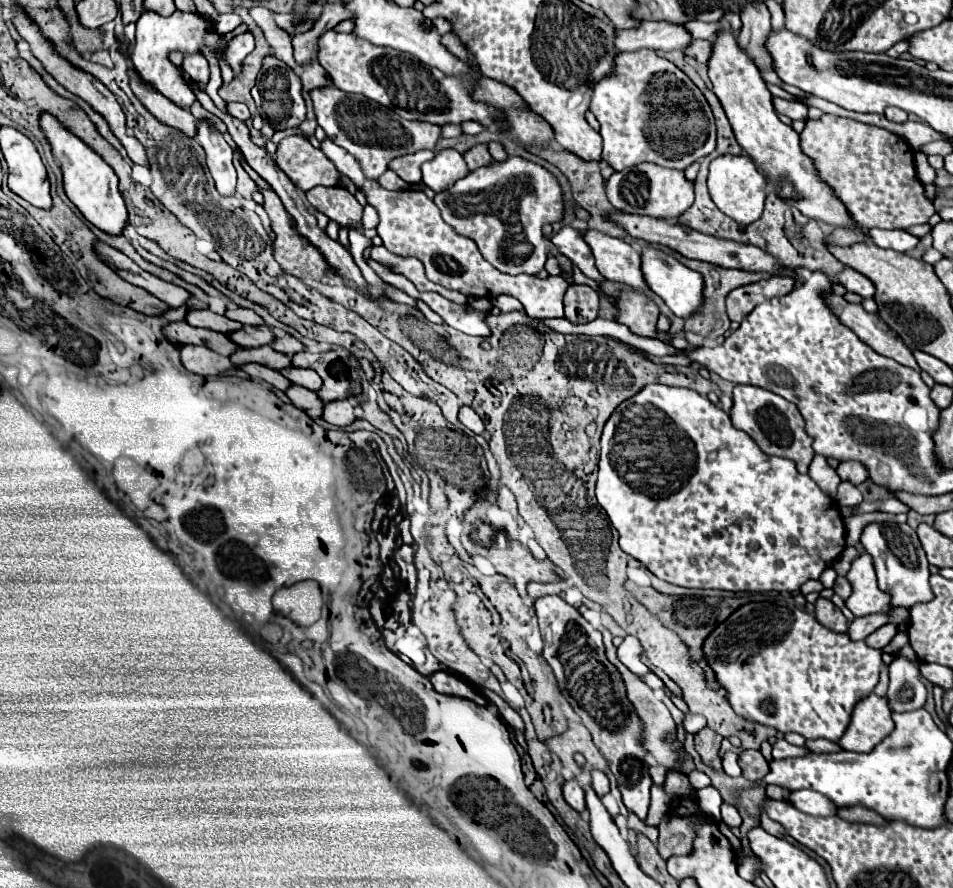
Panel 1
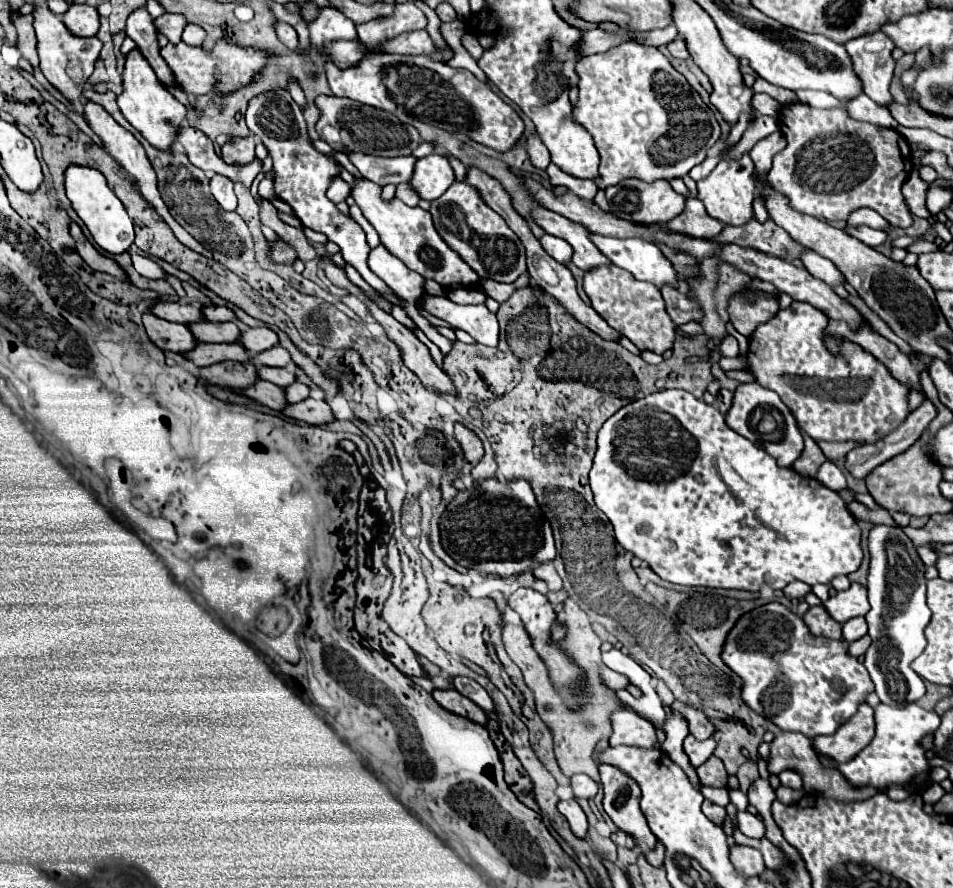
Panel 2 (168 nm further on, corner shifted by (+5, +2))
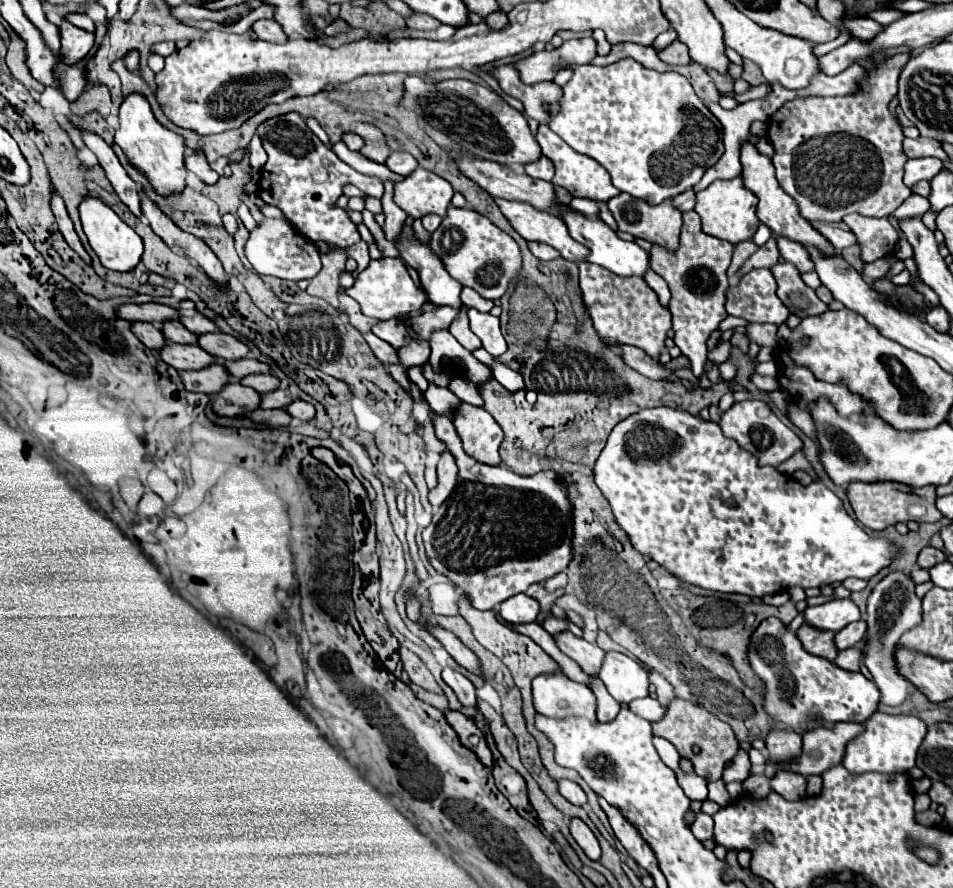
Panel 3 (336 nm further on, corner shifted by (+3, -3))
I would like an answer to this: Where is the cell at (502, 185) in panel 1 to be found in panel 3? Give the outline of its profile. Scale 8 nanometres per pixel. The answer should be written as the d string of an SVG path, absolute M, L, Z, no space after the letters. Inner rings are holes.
M449 205L441 225L431 233L431 249L439 255L453 279L465 287L473 287L487 299L499 299L521 271L519 245L509 241L509 235L493 225L485 215L469 207Z

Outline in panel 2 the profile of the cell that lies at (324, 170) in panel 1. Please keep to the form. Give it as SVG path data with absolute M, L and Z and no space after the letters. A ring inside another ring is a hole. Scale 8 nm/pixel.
M335 178L335 182L331 184L331 188L327 190L327 198L331 200L331 202L335 202L335 204L339 204L339 202L345 202L345 198L351 194L351 190L349 190L349 186L347 186L347 182L343 180L343 178Z

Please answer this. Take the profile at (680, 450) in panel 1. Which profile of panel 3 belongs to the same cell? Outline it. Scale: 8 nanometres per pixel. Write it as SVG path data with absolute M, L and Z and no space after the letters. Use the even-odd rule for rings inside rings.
M653 407L653 409L637 411L637 413L621 419L613 427L605 449L597 457L597 463L595 463L595 483L601 489L601 493L605 495L605 499L609 501L615 521L627 533L627 537L629 537L629 541L631 541L635 551L639 551L641 555L657 561L661 567L665 567L677 579L681 579L685 583L691 583L691 585L697 585L697 587L703 587L703 589L711 589L711 591L743 593L743 595L749 595L749 597L765 597L765 595L773 595L773 593L779 593L779 591L787 591L791 587L807 589L807 587L835 585L835 583L839 583L839 581L843 581L847 577L869 579L881 567L889 565L889 561L897 553L897 549L893 549L887 539L869 537L857 525L857 521L853 521L847 515L847 511L843 507L843 501L833 491L829 491L823 483L811 483L811 485L805 487L797 479L793 479L791 475L787 477L785 473L777 471L775 467L769 467L769 465L761 467L757 463L755 455L745 453L733 439L723 435L719 423L705 421L705 419L701 419L697 415L687 413L685 409Z

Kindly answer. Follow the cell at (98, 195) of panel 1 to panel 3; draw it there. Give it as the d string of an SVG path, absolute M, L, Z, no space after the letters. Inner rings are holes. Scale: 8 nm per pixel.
M87 195L85 199L81 199L79 215L81 215L83 231L85 231L87 239L89 239L89 245L93 247L93 251L99 255L101 263L107 269L113 269L113 271L131 271L139 263L141 253L143 253L143 241L141 241L141 237L109 205L101 203L101 199L97 199L97 197Z

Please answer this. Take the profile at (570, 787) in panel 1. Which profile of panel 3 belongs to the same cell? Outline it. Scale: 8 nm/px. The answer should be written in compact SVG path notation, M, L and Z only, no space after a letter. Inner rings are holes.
M571 819L569 829L571 829L573 839L575 839L575 841L579 843L579 847L585 851L585 855L587 855L589 859L597 861L597 859L601 857L601 847L599 847L599 841L597 841L597 837L593 835L593 831L587 827L587 823L581 821L581 819Z

